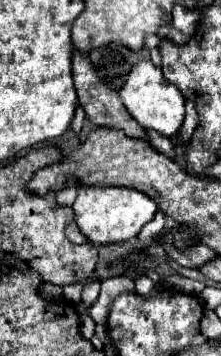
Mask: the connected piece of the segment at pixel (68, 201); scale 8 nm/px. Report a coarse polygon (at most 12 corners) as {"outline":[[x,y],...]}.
{"outline":[[67,185],[57,193],[57,205],[71,207],[77,185]]}

